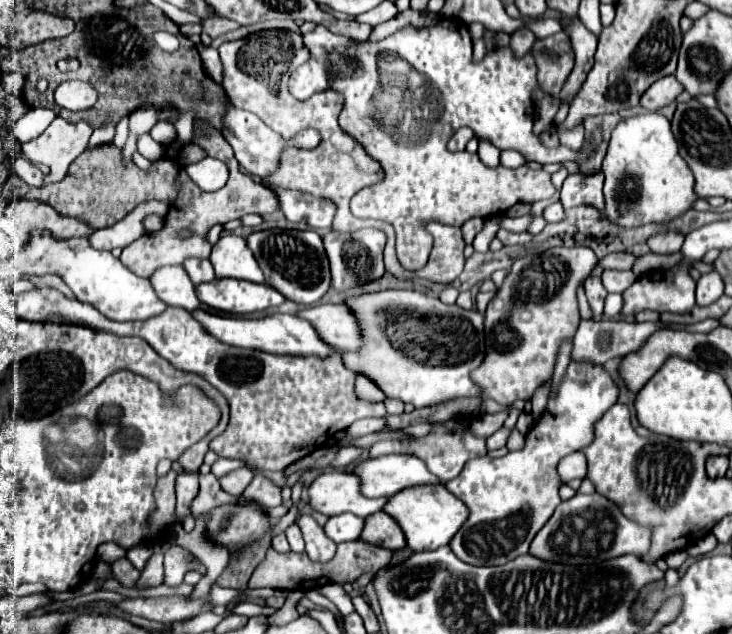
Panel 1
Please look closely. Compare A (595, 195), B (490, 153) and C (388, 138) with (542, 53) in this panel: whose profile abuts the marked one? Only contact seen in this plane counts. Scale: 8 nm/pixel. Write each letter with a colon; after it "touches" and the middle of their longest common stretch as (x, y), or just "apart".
A: apart
B: apart
C: touches (536, 68)

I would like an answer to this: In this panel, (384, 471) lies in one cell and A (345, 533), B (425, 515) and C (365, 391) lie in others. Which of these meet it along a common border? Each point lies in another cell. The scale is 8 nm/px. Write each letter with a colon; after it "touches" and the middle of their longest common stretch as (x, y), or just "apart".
A: apart
B: touches (413, 486)
C: apart

